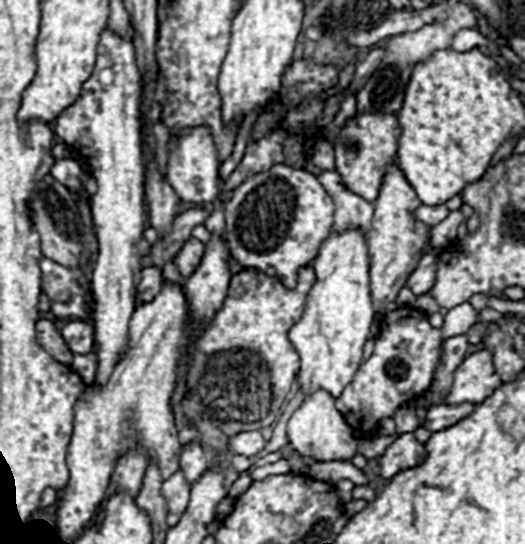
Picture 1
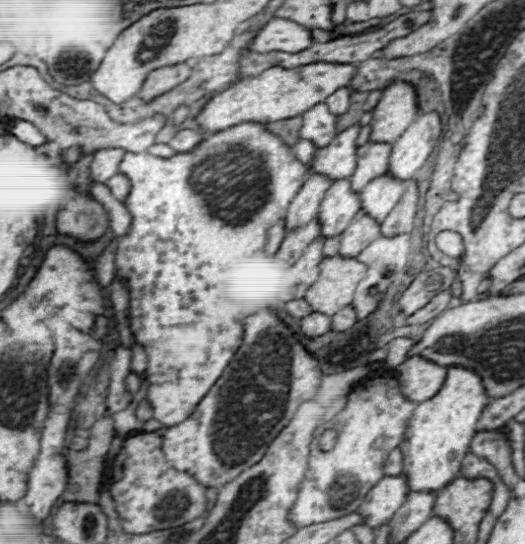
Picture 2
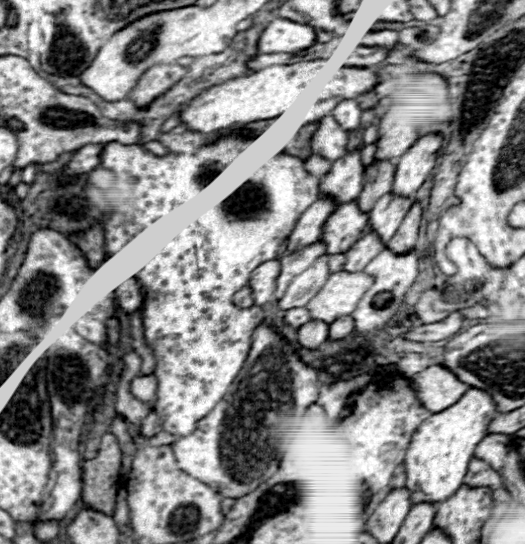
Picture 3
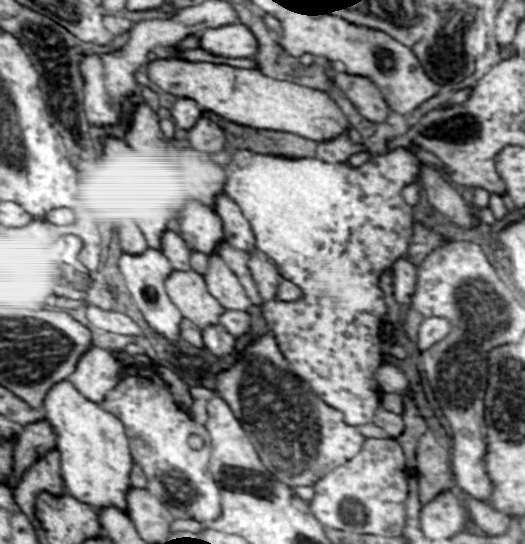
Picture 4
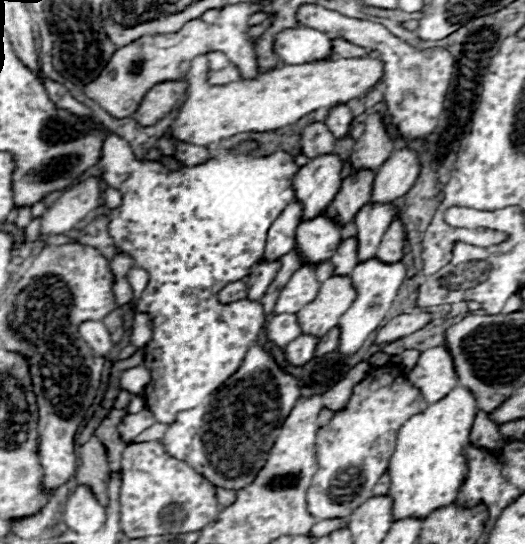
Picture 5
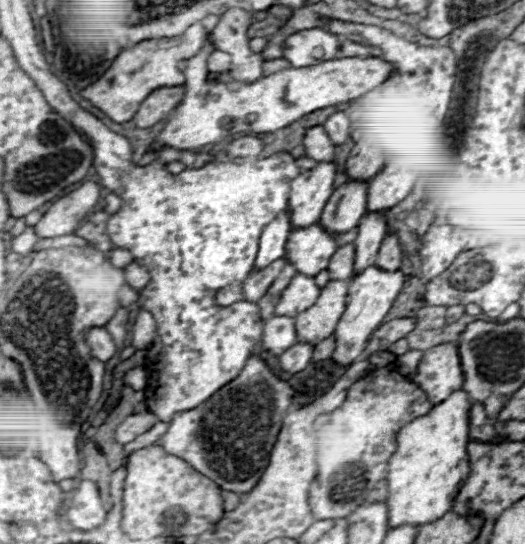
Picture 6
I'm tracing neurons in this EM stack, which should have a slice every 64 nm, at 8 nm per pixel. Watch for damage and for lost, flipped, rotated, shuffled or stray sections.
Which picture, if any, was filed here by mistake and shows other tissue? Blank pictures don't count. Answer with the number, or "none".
1

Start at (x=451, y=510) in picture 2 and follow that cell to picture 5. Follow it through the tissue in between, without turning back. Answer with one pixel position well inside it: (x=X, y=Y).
(x=454, y=531)

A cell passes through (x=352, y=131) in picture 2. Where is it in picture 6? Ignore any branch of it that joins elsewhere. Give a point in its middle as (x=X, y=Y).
(x=310, y=190)

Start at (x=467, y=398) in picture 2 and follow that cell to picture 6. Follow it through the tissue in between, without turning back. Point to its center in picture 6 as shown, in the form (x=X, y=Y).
(x=425, y=476)

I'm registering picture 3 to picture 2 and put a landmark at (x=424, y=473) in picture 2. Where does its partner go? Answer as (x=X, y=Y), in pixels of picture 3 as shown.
(x=430, y=478)

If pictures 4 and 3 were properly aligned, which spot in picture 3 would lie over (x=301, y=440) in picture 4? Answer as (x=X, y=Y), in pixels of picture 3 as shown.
(x=235, y=450)

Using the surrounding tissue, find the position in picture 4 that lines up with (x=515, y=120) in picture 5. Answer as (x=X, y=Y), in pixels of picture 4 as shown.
(x=9, y=120)

